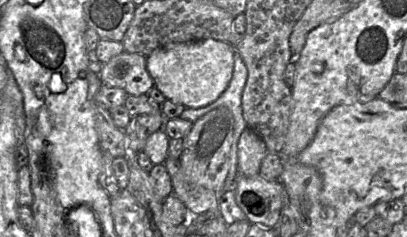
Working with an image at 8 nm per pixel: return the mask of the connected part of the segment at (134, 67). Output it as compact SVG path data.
M123 53L102 65L99 74L104 85L123 89L130 96L148 94L154 81L147 71L146 56Z

